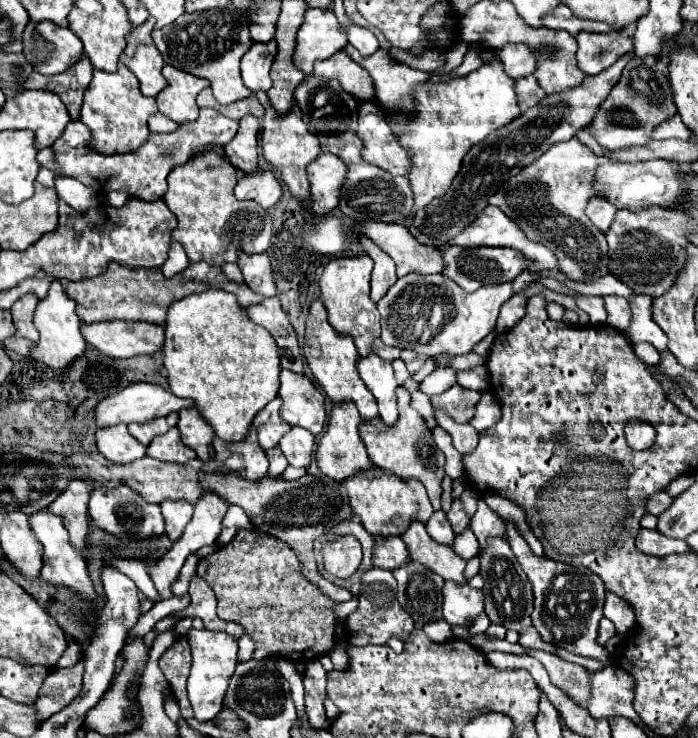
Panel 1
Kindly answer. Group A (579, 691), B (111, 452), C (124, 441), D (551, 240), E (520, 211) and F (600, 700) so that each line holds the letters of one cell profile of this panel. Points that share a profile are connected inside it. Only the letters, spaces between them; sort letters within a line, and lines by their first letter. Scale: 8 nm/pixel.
A
B C
D E
F

